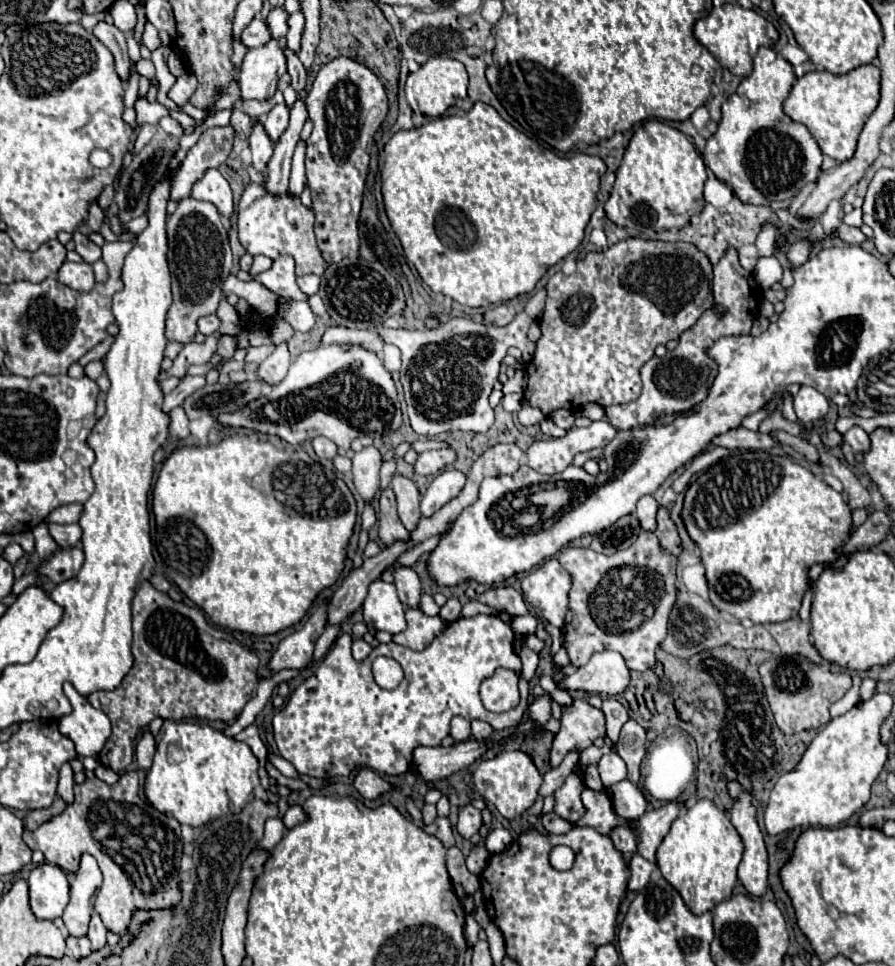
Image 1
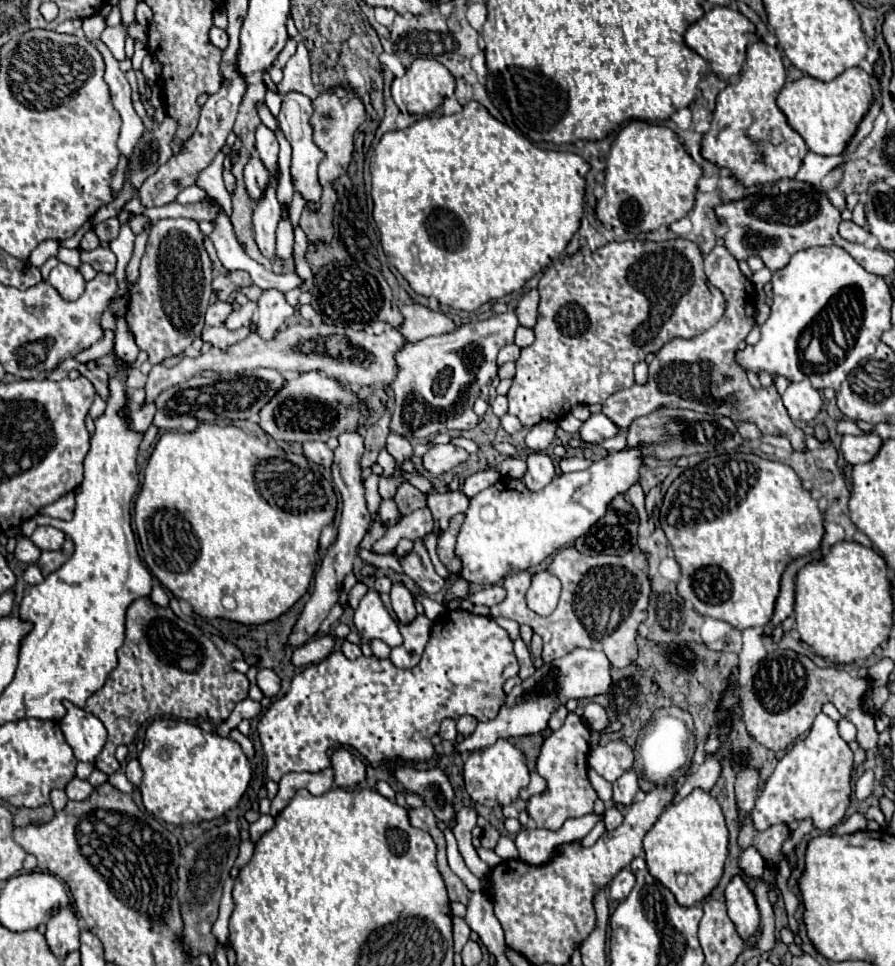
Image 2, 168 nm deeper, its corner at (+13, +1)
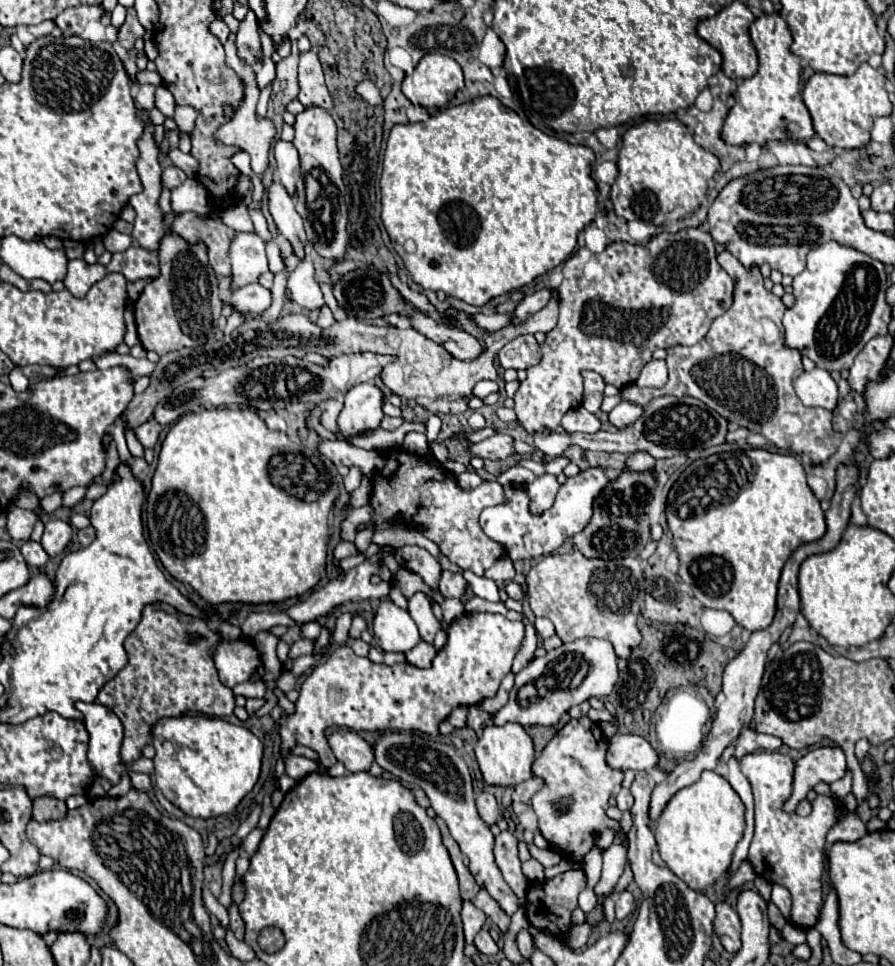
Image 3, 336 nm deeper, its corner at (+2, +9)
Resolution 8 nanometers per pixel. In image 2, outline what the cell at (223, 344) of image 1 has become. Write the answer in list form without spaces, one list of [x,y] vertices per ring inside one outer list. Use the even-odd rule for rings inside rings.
[[[254,321],[254,327],[242,327],[238,331],[228,331],[224,325],[218,325],[218,327],[206,327],[202,331],[202,339],[204,341],[210,341],[214,347],[220,347],[220,349],[226,349],[228,345],[244,339],[246,335],[250,335],[252,331],[256,329],[256,321]]]

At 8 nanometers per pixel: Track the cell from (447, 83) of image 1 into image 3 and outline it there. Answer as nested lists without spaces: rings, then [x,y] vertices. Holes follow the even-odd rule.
[[[429,53],[425,55],[412,74],[405,77],[402,83],[402,92],[410,100],[413,109],[407,110],[409,123],[423,122],[429,119],[429,109],[443,107],[449,99],[455,97],[455,93],[463,89],[463,71],[459,63],[451,57]]]

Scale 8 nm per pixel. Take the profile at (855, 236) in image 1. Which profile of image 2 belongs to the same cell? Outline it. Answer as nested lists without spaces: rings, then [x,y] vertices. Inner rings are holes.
[[[842,221],[840,223],[840,227],[838,227],[838,231],[840,231],[840,235],[844,237],[844,239],[848,239],[848,241],[852,241],[852,243],[864,243],[866,239],[868,239],[868,229],[864,229],[864,227],[860,227],[860,225],[856,225],[854,221]]]

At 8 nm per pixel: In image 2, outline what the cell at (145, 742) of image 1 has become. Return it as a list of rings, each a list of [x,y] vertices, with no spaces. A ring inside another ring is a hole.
[[[132,759],[126,767],[126,777],[128,781],[134,785],[134,787],[140,787],[140,781],[142,781],[142,769],[140,769],[140,763],[136,759]]]

